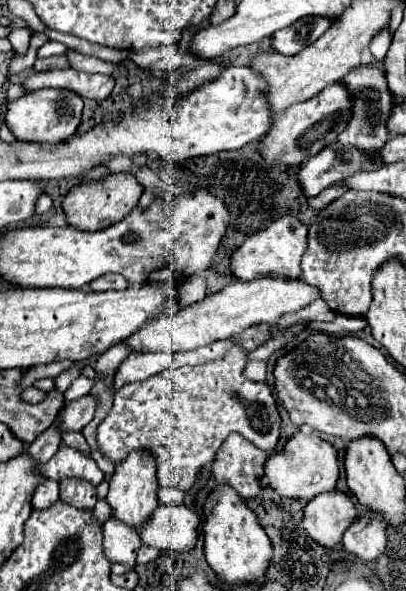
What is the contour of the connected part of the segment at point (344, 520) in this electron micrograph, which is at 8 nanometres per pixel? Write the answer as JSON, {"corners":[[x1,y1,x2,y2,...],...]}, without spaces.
{"corners":[[334,488,318,494,306,504,302,528,324,548,334,548,340,544,344,530,356,516,358,512,352,498]]}

